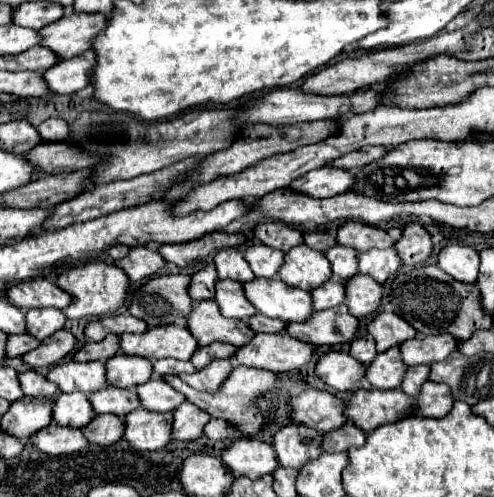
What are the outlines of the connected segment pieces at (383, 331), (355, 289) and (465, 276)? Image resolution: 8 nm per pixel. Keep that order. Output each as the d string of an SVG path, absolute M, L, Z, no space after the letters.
M378 313L368 323L368 333L376 339L378 353L384 353L394 345L402 345L402 341L414 339L418 335L418 331L396 313Z
M356 275L346 285L346 305L354 317L366 317L378 311L384 287L368 275Z
M448 245L438 255L438 265L456 281L476 283L478 279L478 251L466 245Z

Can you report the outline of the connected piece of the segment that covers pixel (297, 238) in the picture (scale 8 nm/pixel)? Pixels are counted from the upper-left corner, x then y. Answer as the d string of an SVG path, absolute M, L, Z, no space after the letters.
M264 221L260 225L256 225L254 229L254 237L258 241L262 241L268 247L280 249L284 253L288 253L292 247L302 245L302 231L294 225L286 225L282 221Z

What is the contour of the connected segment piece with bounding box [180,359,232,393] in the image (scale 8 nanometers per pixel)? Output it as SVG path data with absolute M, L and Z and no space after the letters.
M216 359L212 361L206 369L202 371L196 371L192 375L188 373L182 373L180 379L184 383L188 383L190 387L198 389L198 391L206 391L206 393L216 393L222 385L222 381L226 381L226 377L230 375L232 371L232 363L226 361L226 359Z

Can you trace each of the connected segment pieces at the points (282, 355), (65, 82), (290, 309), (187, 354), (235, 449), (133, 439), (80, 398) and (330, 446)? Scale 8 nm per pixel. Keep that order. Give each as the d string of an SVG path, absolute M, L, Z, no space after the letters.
M256 333L256 337L240 347L232 361L236 365L246 367L260 367L270 371L294 371L310 361L316 347L304 341L298 341L290 337L288 333L268 335L268 333Z
M86 51L72 59L60 59L44 73L46 85L50 85L50 93L68 95L84 89L90 83L90 69L94 67L94 53Z
M254 279L244 285L248 301L266 317L282 321L308 321L314 313L308 291L290 287L280 279Z
M160 325L148 329L146 333L120 335L120 351L124 355L140 355L146 359L174 357L180 361L190 361L198 347L200 345L194 341L192 333L178 325Z
M238 439L222 451L222 461L232 471L232 475L250 479L270 475L274 469L278 469L278 457L272 445L256 439Z
M136 409L126 415L124 437L134 449L158 451L172 439L172 413L152 413L148 409Z
M60 393L54 401L54 421L62 427L86 427L94 419L94 409L84 393Z
M346 423L344 427L330 431L324 435L324 449L328 453L340 453L348 451L352 447L362 447L366 443L366 433L358 429L354 423Z

